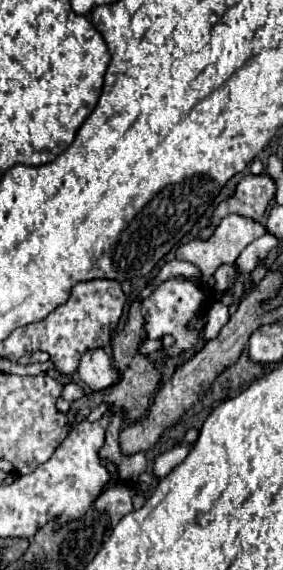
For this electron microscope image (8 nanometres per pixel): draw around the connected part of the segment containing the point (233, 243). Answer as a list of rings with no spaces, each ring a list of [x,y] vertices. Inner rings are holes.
[[[228,214],[220,220],[220,224],[216,226],[214,234],[208,240],[190,240],[184,246],[178,248],[176,258],[178,260],[186,260],[194,266],[198,266],[198,270],[202,272],[202,276],[212,276],[222,264],[234,264],[234,260],[238,258],[238,254],[256,238],[260,238],[266,232],[266,226],[260,224],[258,220],[252,220],[248,216],[240,216],[240,214]]]

